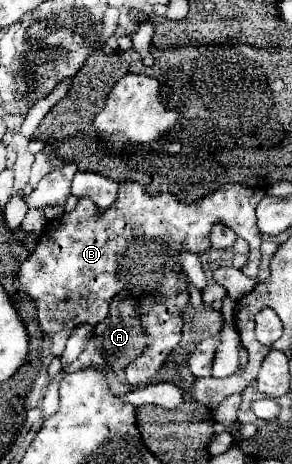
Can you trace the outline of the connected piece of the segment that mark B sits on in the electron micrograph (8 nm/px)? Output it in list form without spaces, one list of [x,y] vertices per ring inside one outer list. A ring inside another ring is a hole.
[[[126,181],[126,183],[120,183],[118,199],[110,209],[98,213],[98,209],[94,207],[90,199],[80,199],[78,207],[72,213],[64,213],[64,217],[50,221],[34,253],[22,263],[18,281],[22,289],[26,291],[26,295],[32,297],[36,303],[40,327],[50,337],[52,355],[56,357],[62,355],[64,345],[76,325],[82,325],[82,323],[98,325],[104,319],[104,313],[108,311],[110,301],[118,293],[126,293],[140,305],[138,321],[146,339],[146,349],[126,367],[126,381],[132,387],[150,385],[152,377],[160,371],[166,357],[172,353],[172,349],[178,345],[182,337],[184,309],[190,303],[188,277],[182,265],[178,263],[180,251],[184,249],[184,251],[202,255],[210,249],[210,231],[214,225],[222,223],[226,227],[234,227],[234,231],[250,243],[248,261],[241,271],[247,277],[254,279],[258,271],[258,263],[260,263],[260,251],[254,251],[254,249],[260,247],[262,239],[256,227],[256,219],[252,219],[252,215],[262,195],[264,191],[258,187],[242,187],[238,183],[232,183],[226,187],[220,187],[218,191],[214,191],[214,195],[206,195],[206,199],[198,199],[194,203],[182,203],[174,199],[174,195],[166,195],[166,193],[150,195],[148,191],[144,191],[140,183]]]

